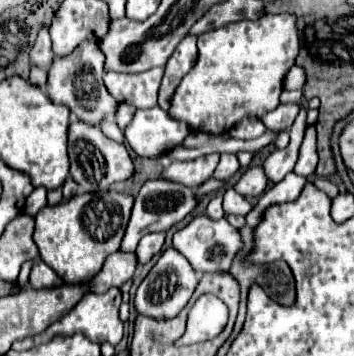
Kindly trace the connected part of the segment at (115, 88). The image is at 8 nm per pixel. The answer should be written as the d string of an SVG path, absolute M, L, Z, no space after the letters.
M153 67L141 75L105 73L107 91L119 101L135 105L137 109L149 109L157 105L157 91L163 77L163 67Z

